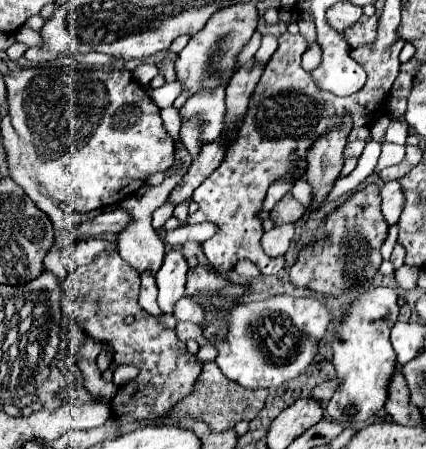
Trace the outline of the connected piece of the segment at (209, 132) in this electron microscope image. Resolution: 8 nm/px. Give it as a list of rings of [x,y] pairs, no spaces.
[[[227,79],[213,87],[213,89],[203,89],[199,93],[195,93],[183,107],[181,107],[181,117],[185,115],[195,115],[199,113],[205,121],[203,125],[203,141],[209,143],[213,139],[217,139],[221,135],[221,127],[223,127],[223,113],[225,113],[225,83],[229,83]]]

